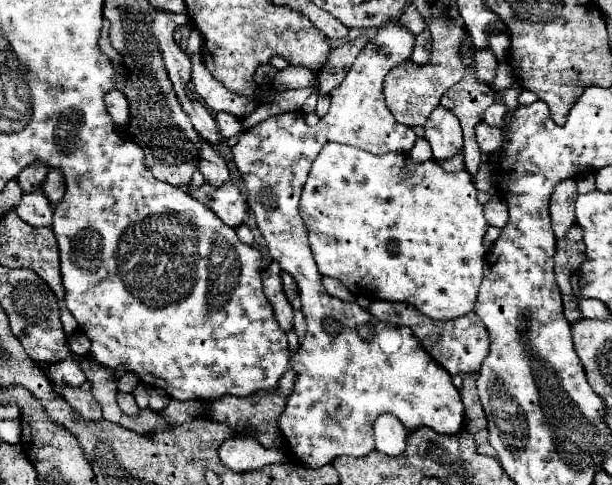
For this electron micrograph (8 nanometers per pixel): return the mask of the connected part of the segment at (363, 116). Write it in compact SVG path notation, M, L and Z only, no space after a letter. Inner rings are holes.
M389 21L389 25L383 25L377 35L365 45L363 53L357 57L343 83L331 91L329 111L315 127L309 127L305 123L303 111L289 111L269 117L265 123L255 125L251 131L241 131L239 143L231 147L233 161L247 187L247 205L255 215L263 239L267 241L267 249L271 257L281 265L281 269L295 279L303 301L301 311L307 319L307 333L291 357L295 383L277 425L295 459L311 469L319 469L341 455L365 457L369 451L373 451L373 421L381 413L395 415L409 431L417 427L431 427L437 433L453 435L461 429L461 397L451 381L451 375L445 373L441 365L435 365L435 361L421 349L415 335L407 327L375 321L375 317L357 303L345 303L337 297L327 295L321 285L321 275L313 261L313 253L309 249L308 231L299 215L301 189L307 181L311 163L325 143L335 141L373 155L385 155L391 151L409 153L415 145L415 131L397 123L383 101L383 79L395 65L411 59L413 41L415 35L407 27L403 27L399 21Z

